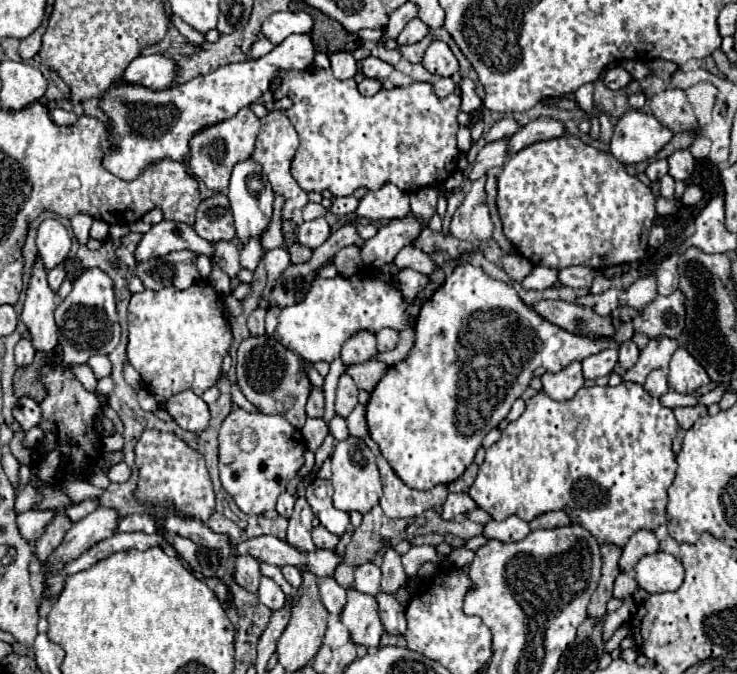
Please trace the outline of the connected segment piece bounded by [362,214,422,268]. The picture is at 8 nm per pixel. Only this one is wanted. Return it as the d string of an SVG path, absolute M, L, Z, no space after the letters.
M412 214L392 220L388 226L380 228L374 238L364 242L362 246L364 264L374 266L374 268L390 264L404 246L412 244L418 238L420 230L422 226Z

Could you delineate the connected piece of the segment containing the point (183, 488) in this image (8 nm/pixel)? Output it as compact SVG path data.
M146 430L136 444L136 464L138 464L138 488L136 498L146 504L172 502L176 510L198 520L206 520L214 512L214 490L200 452L190 448L186 442L168 432Z

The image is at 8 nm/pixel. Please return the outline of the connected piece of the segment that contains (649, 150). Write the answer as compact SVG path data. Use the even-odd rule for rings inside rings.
M628 110L614 126L610 150L624 164L638 164L660 152L674 132L660 124L652 114Z

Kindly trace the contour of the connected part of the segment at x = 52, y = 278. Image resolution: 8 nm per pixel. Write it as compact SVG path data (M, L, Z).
M62 266L48 270L48 284L50 284L50 288L52 288L54 292L58 292L58 288L60 288L62 282L64 282L64 278L66 278L66 272L64 272Z

